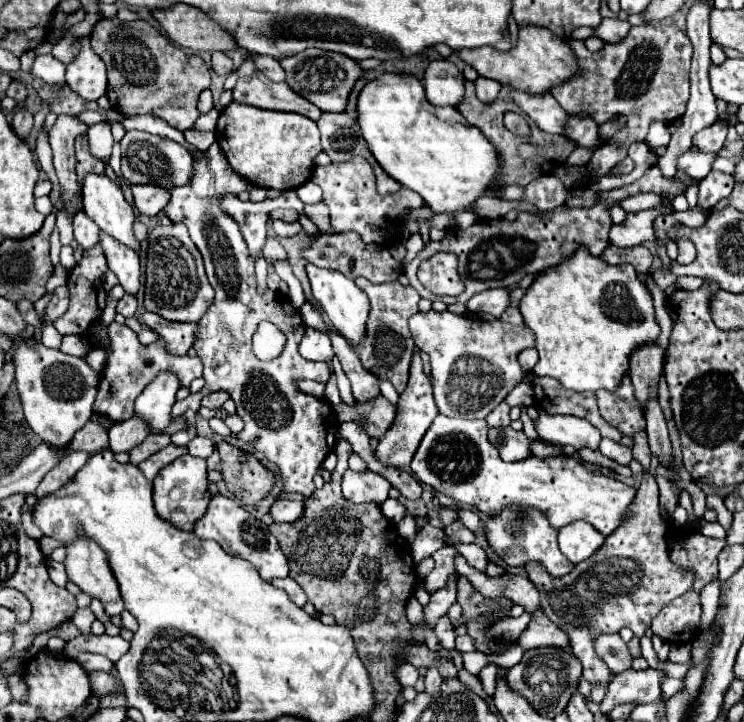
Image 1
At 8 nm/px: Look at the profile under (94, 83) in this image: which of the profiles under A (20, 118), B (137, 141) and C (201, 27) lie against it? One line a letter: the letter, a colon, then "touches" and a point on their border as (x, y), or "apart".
A: apart
B: apart
C: apart

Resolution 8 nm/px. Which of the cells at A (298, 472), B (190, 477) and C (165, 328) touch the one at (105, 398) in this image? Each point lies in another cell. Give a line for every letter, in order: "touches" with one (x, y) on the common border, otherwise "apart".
A: touches (202, 363)
B: apart
C: touches (168, 353)

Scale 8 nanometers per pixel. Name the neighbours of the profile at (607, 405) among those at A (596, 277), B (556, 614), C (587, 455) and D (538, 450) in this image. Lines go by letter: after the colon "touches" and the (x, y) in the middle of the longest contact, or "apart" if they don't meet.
A: touches (615, 390)
B: touches (637, 432)
C: apart
D: apart

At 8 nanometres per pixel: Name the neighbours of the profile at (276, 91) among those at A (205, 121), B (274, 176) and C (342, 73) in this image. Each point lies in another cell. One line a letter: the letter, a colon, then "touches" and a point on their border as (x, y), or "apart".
A: apart
B: touches (275, 110)
C: touches (303, 96)

